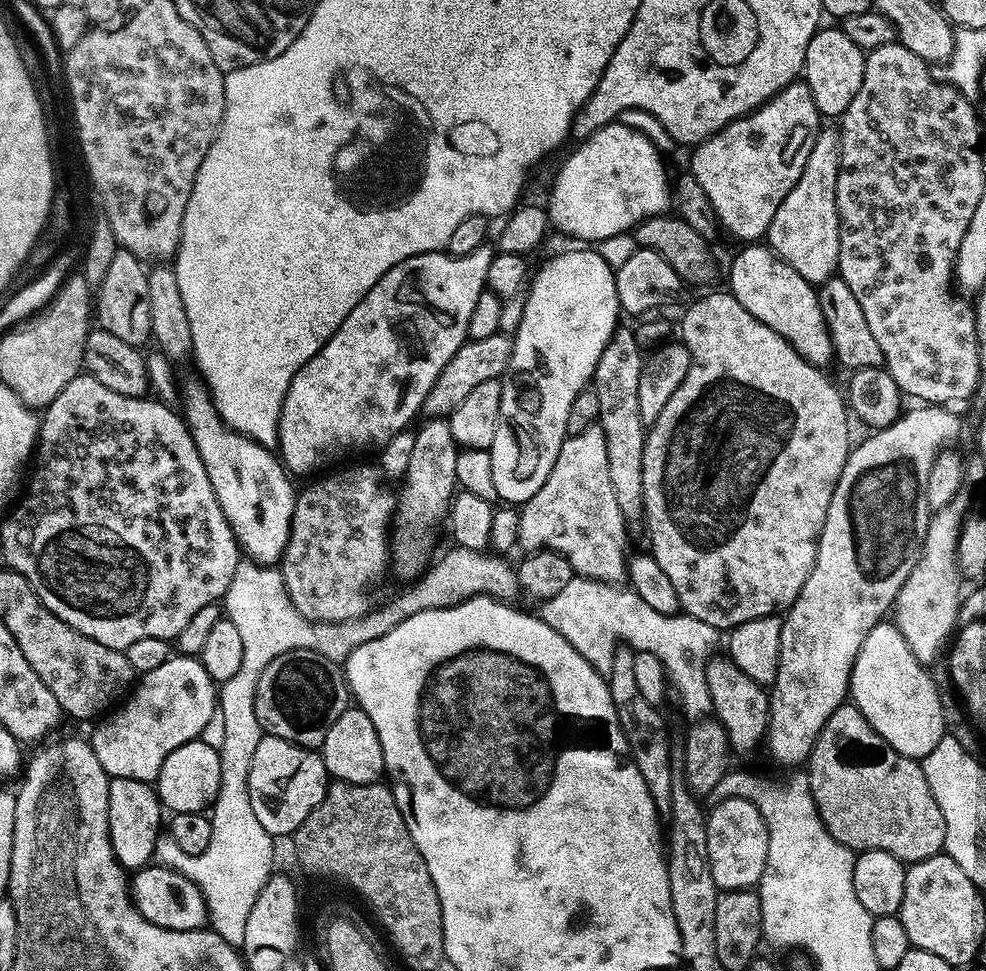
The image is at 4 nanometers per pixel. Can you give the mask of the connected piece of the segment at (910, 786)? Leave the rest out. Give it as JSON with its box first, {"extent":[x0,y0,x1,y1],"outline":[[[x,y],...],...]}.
{"extent":[806,702,946,865],"outline":[[[845,702],[830,714],[808,755],[806,775],[826,830],[835,840],[842,842],[842,846],[857,853],[868,852],[872,848],[886,850],[886,854],[894,854],[894,858],[904,861],[905,865],[917,864],[919,860],[944,852],[946,822],[942,818],[942,810],[938,810],[938,802],[934,802],[934,794],[930,794],[930,782],[926,782],[923,763],[898,754],[898,750],[894,750],[872,729],[855,704]]]}

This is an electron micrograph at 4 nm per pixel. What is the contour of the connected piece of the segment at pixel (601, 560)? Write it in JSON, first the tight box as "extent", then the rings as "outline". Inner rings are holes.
{"extent":[519,436,628,585],"outline":[[[565,436],[562,450],[558,450],[558,458],[554,462],[554,470],[550,470],[550,478],[542,482],[542,490],[534,494],[519,509],[520,535],[519,547],[525,553],[539,552],[541,548],[549,548],[567,556],[573,573],[577,577],[598,580],[602,583],[619,585],[628,575],[628,532],[623,514],[614,494],[613,483],[610,482],[609,463],[606,456],[606,438],[603,440],[575,440],[573,436]]]}

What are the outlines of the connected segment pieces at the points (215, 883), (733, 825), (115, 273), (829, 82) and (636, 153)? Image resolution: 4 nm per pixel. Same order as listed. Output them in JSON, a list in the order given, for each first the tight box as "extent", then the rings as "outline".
[{"extent":[155,546,521,946],"outline":[[[452,546],[452,549],[441,558],[440,561],[433,563],[431,567],[427,569],[415,582],[409,583],[405,592],[400,593],[394,597],[389,604],[384,604],[377,607],[375,610],[370,611],[365,616],[361,616],[359,620],[347,620],[346,622],[338,622],[337,624],[321,624],[315,620],[307,620],[302,614],[298,614],[298,610],[294,606],[294,602],[290,602],[290,594],[286,590],[286,582],[282,578],[279,567],[269,566],[266,564],[258,564],[255,560],[249,560],[247,558],[241,559],[238,570],[234,570],[234,578],[230,578],[230,586],[226,590],[222,601],[222,612],[227,620],[234,622],[234,627],[238,629],[239,636],[242,637],[242,666],[238,666],[238,670],[234,673],[234,678],[223,681],[218,688],[218,710],[222,714],[222,718],[226,721],[224,740],[222,746],[218,749],[221,760],[221,786],[217,792],[217,796],[213,803],[210,805],[210,815],[212,818],[212,833],[210,834],[210,846],[206,846],[206,850],[202,850],[202,854],[197,856],[191,856],[190,854],[182,854],[182,850],[178,850],[175,846],[170,846],[170,840],[167,835],[161,834],[156,839],[156,855],[155,859],[159,861],[165,868],[173,868],[176,872],[181,872],[186,878],[190,878],[198,886],[198,890],[204,895],[204,905],[208,907],[208,924],[211,931],[214,931],[225,940],[226,943],[233,946],[243,945],[246,938],[246,918],[250,918],[250,910],[254,910],[254,902],[258,898],[258,894],[262,890],[262,886],[267,882],[268,877],[273,875],[274,868],[272,863],[276,860],[276,848],[274,845],[274,837],[268,833],[262,826],[262,822],[258,822],[258,817],[254,814],[254,806],[250,806],[250,762],[254,762],[254,750],[258,750],[258,742],[262,735],[262,729],[258,722],[258,714],[254,710],[254,698],[256,697],[256,691],[258,690],[258,678],[262,678],[262,670],[266,670],[266,666],[270,666],[270,662],[274,662],[274,658],[278,658],[282,654],[286,654],[290,650],[298,650],[299,648],[309,648],[314,650],[318,654],[322,654],[326,658],[330,658],[334,663],[343,665],[344,661],[348,659],[348,655],[354,650],[358,650],[358,646],[366,646],[366,642],[374,642],[374,638],[382,638],[382,634],[390,634],[390,630],[394,630],[394,626],[398,626],[402,622],[406,622],[406,618],[414,618],[414,614],[422,614],[422,610],[442,610],[443,608],[453,608],[456,604],[466,602],[470,597],[476,597],[479,595],[490,595],[497,600],[503,600],[505,602],[515,601],[515,597],[521,595],[520,591],[520,579],[516,574],[516,568],[509,564],[509,559],[502,557],[501,555],[488,553],[487,551],[478,552],[474,550],[466,550],[459,546]]]},{"extent":[706,796,768,892],"outline":[[[730,796],[719,801],[720,804],[716,809],[707,813],[708,825],[706,826],[706,850],[710,850],[710,874],[714,874],[714,882],[720,892],[729,892],[730,890],[742,890],[743,888],[752,890],[759,885],[762,878],[762,870],[766,870],[766,850],[768,849],[768,831],[766,830],[766,822],[762,818],[762,814],[752,805],[752,801],[743,800],[737,796]]]},{"extent":[94,247,152,348],"outline":[[[117,247],[110,267],[106,270],[106,278],[98,285],[94,294],[94,320],[97,325],[110,334],[122,338],[122,342],[130,342],[130,346],[140,348],[144,343],[149,343],[152,327],[150,326],[150,273],[147,272],[145,261],[139,260],[130,250]]]},{"extent":[802,27,865,118],"outline":[[[843,27],[817,28],[810,38],[810,46],[806,46],[802,80],[807,84],[810,94],[814,94],[814,106],[818,106],[821,117],[838,118],[846,106],[854,102],[854,94],[858,94],[858,89],[862,86],[865,55],[865,49],[854,46],[854,42],[846,38]]]},{"extent":[546,122,674,242],"outline":[[[613,122],[602,126],[594,134],[590,134],[590,138],[579,141],[575,145],[576,149],[569,154],[564,160],[564,165],[556,172],[556,181],[552,184],[552,193],[546,199],[546,211],[553,229],[556,228],[560,232],[565,232],[568,236],[573,236],[576,242],[599,242],[602,238],[610,238],[610,234],[622,234],[623,232],[632,232],[636,225],[641,224],[647,216],[662,216],[669,211],[670,205],[674,200],[674,192],[670,187],[668,189],[668,172],[664,169],[664,160],[661,149],[657,148],[654,141],[646,138],[646,134],[642,134],[638,130],[634,130],[630,126]]]}]

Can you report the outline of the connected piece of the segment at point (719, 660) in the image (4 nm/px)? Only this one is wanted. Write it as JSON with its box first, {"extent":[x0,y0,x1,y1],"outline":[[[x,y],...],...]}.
{"extent":[706,655,772,753],"outline":[[[713,655],[706,666],[706,682],[710,686],[710,702],[715,719],[726,730],[728,746],[733,753],[752,752],[765,743],[768,734],[768,723],[772,713],[772,702],[769,693],[761,684],[742,674],[738,666],[729,660],[727,655]]]}

